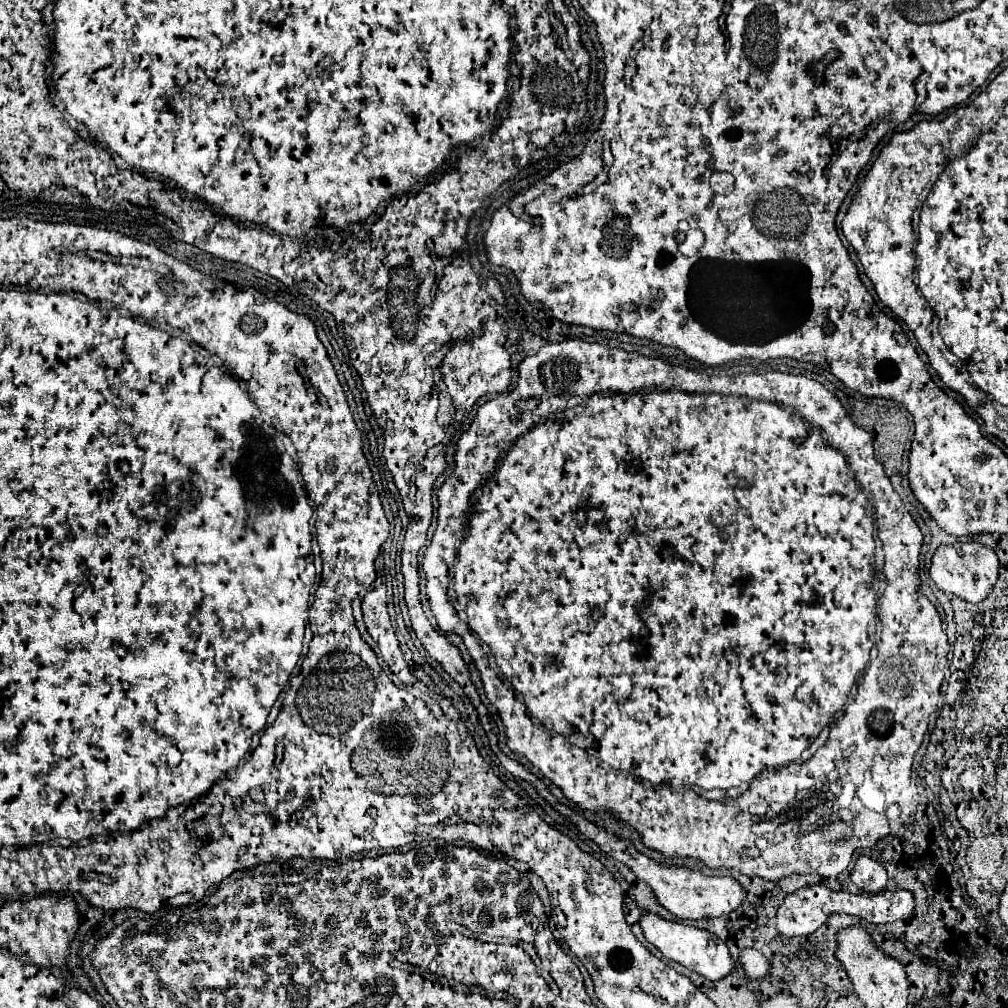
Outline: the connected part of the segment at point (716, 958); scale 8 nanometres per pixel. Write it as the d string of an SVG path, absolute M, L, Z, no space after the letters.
M643 914L639 924L641 924L641 930L643 930L645 938L667 960L673 960L673 962L689 968L691 972L697 972L697 974L705 976L707 980L711 980L711 982L723 980L725 976L729 976L735 970L735 960L731 958L731 954L727 950L727 944L721 942L721 940L717 944L717 936L707 932L707 930L695 928L695 926L681 926L679 922L669 922L669 920L663 920L663 918L655 916L655 914Z

